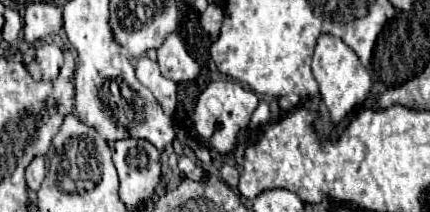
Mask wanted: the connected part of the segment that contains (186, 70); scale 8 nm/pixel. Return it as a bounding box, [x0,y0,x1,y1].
[158,33,198,83]

